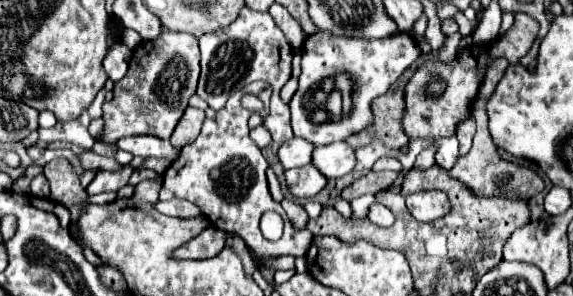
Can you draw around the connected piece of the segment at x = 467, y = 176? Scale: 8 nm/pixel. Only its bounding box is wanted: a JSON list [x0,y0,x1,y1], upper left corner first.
[450,58,544,200]

